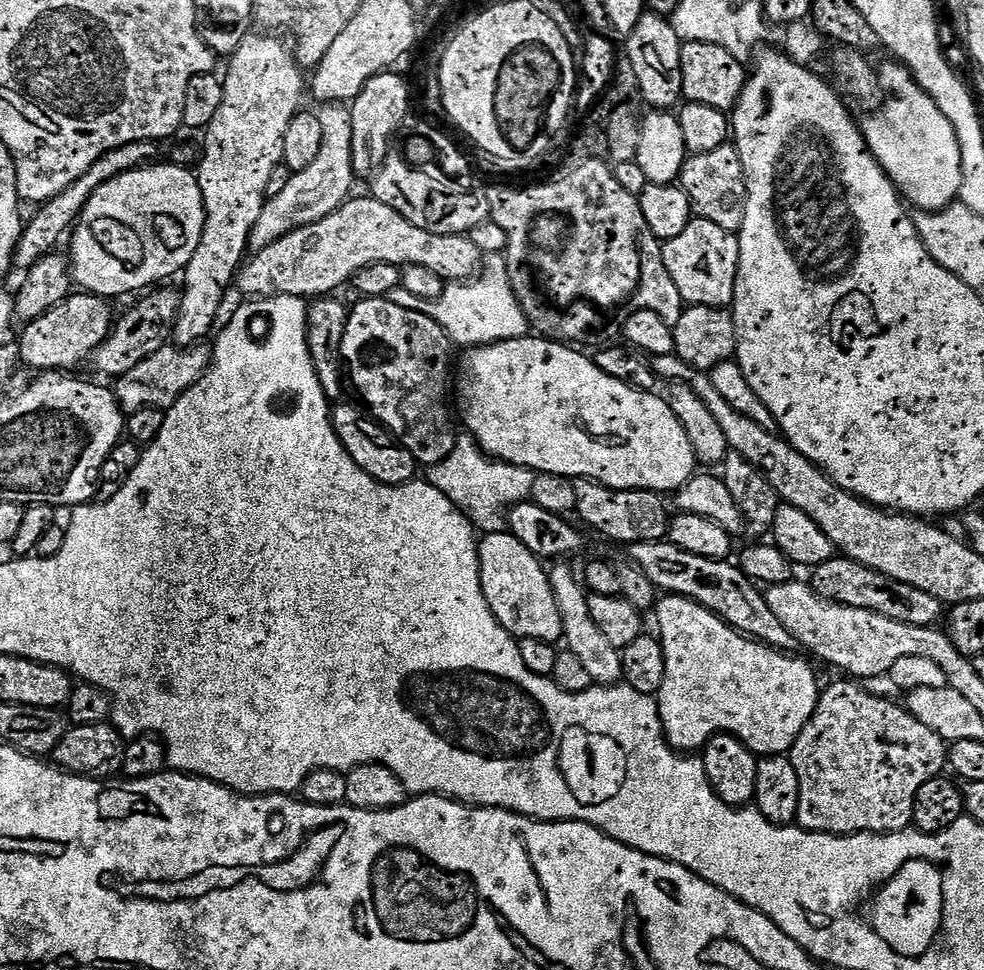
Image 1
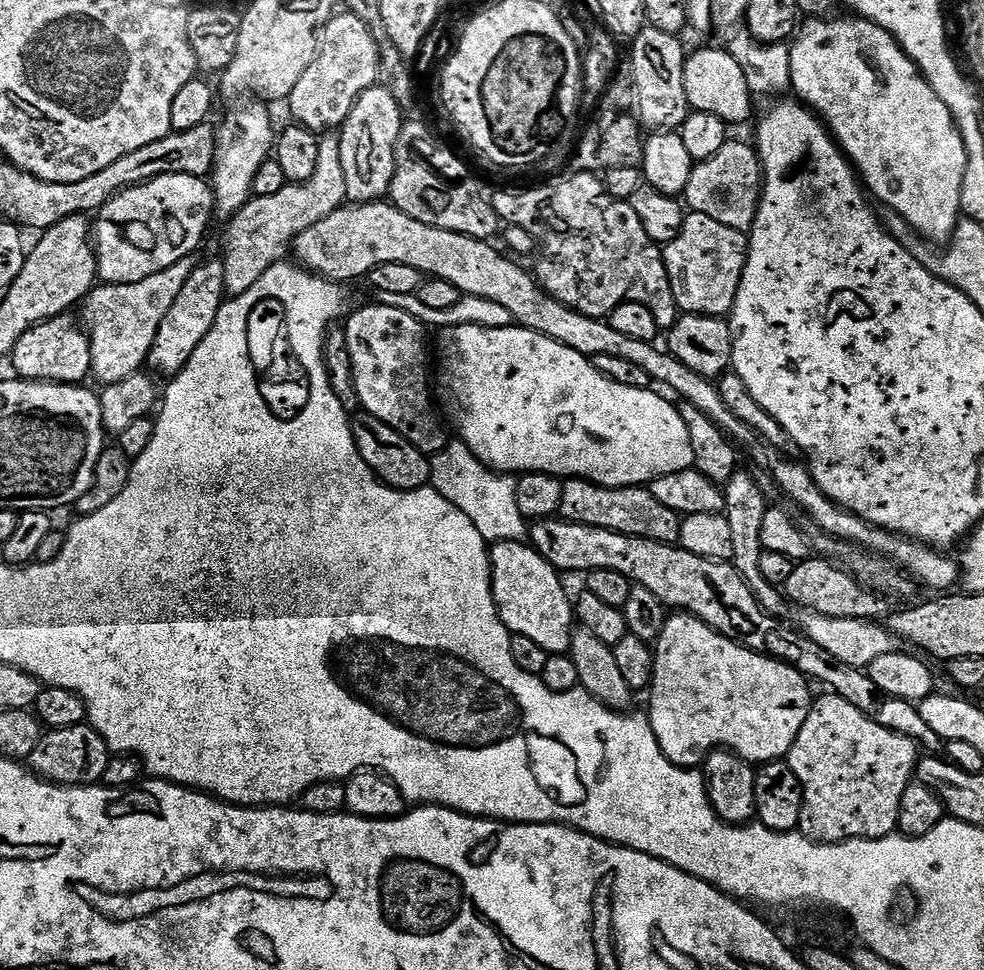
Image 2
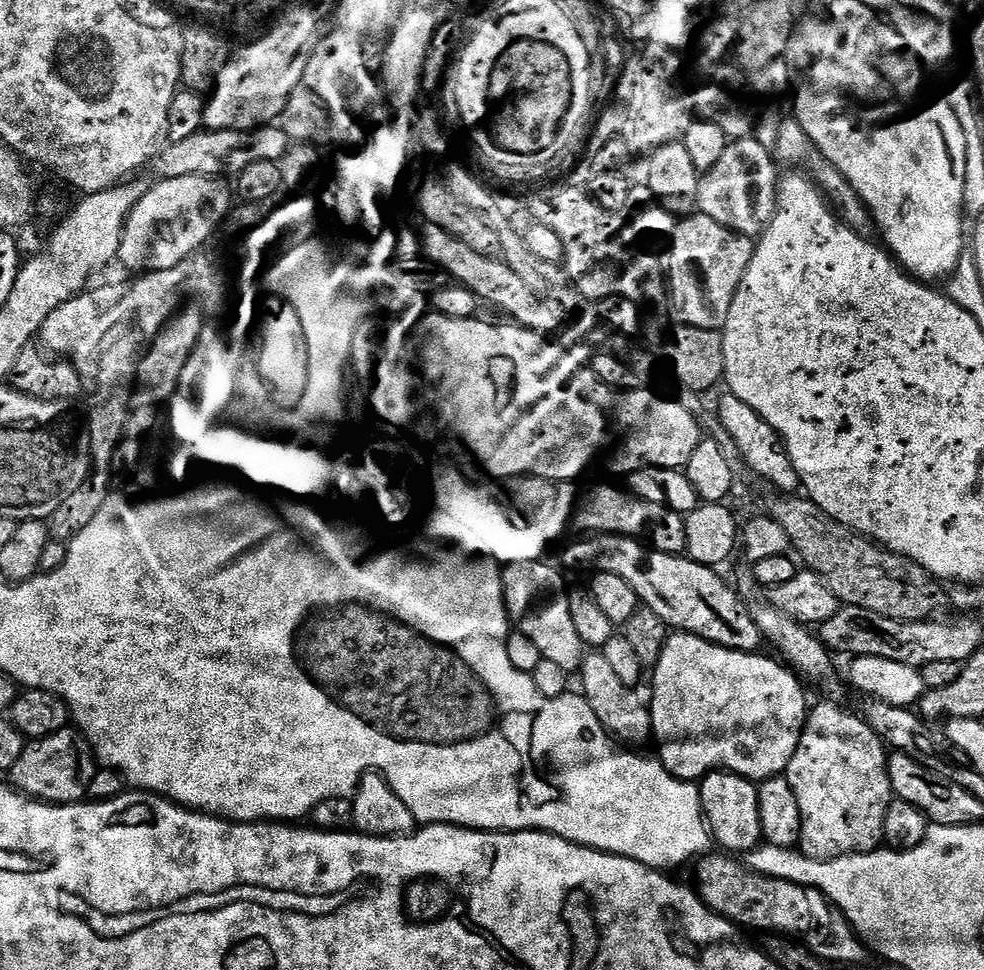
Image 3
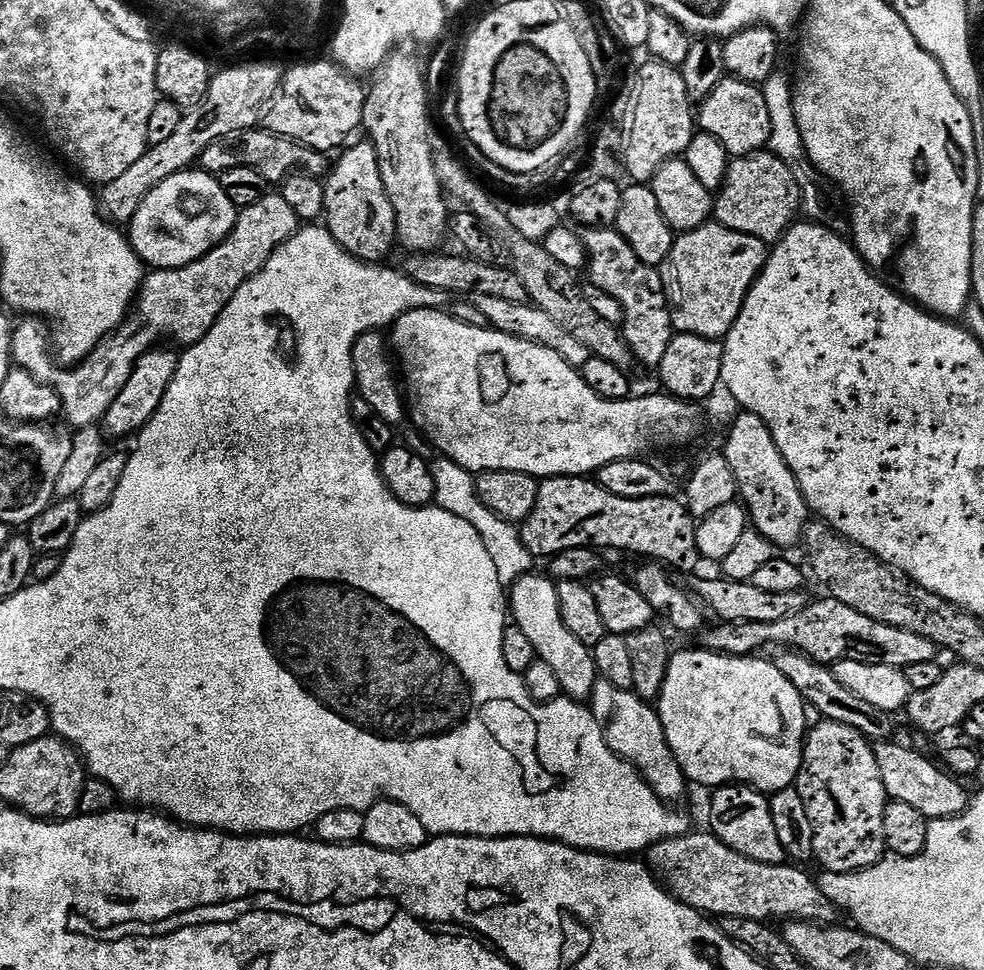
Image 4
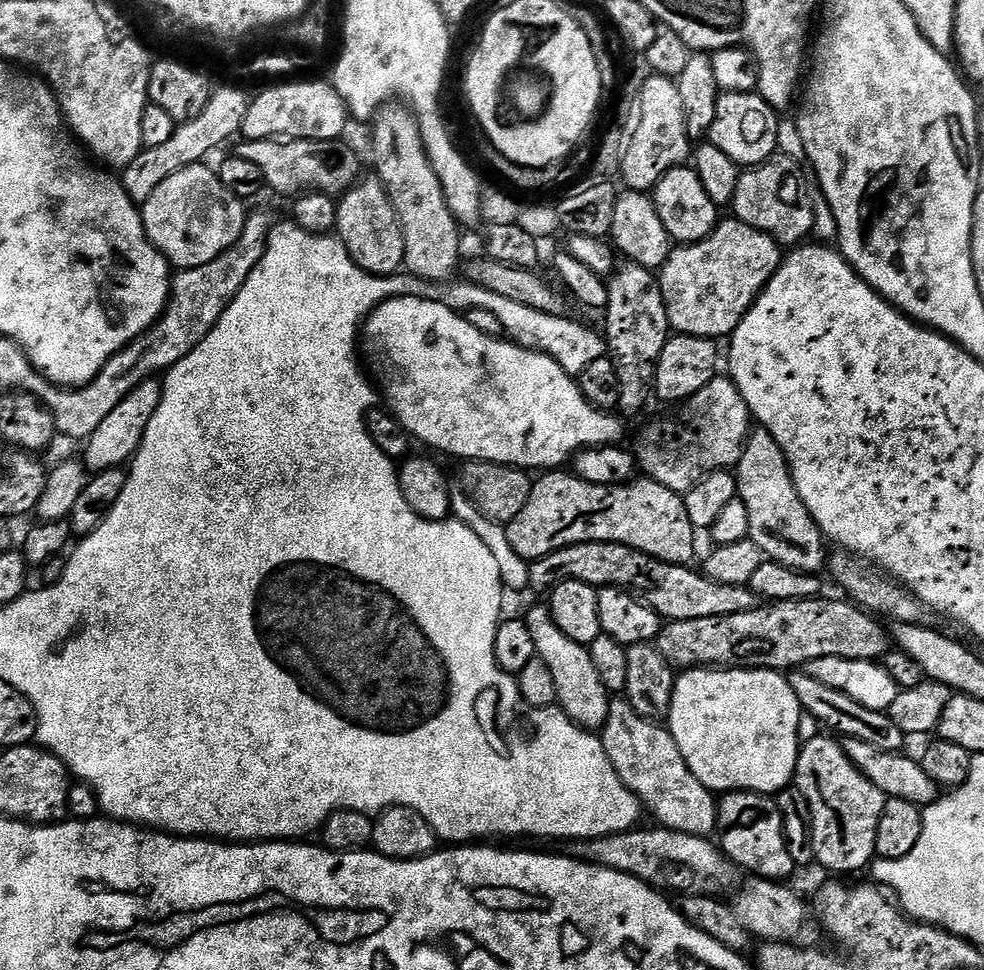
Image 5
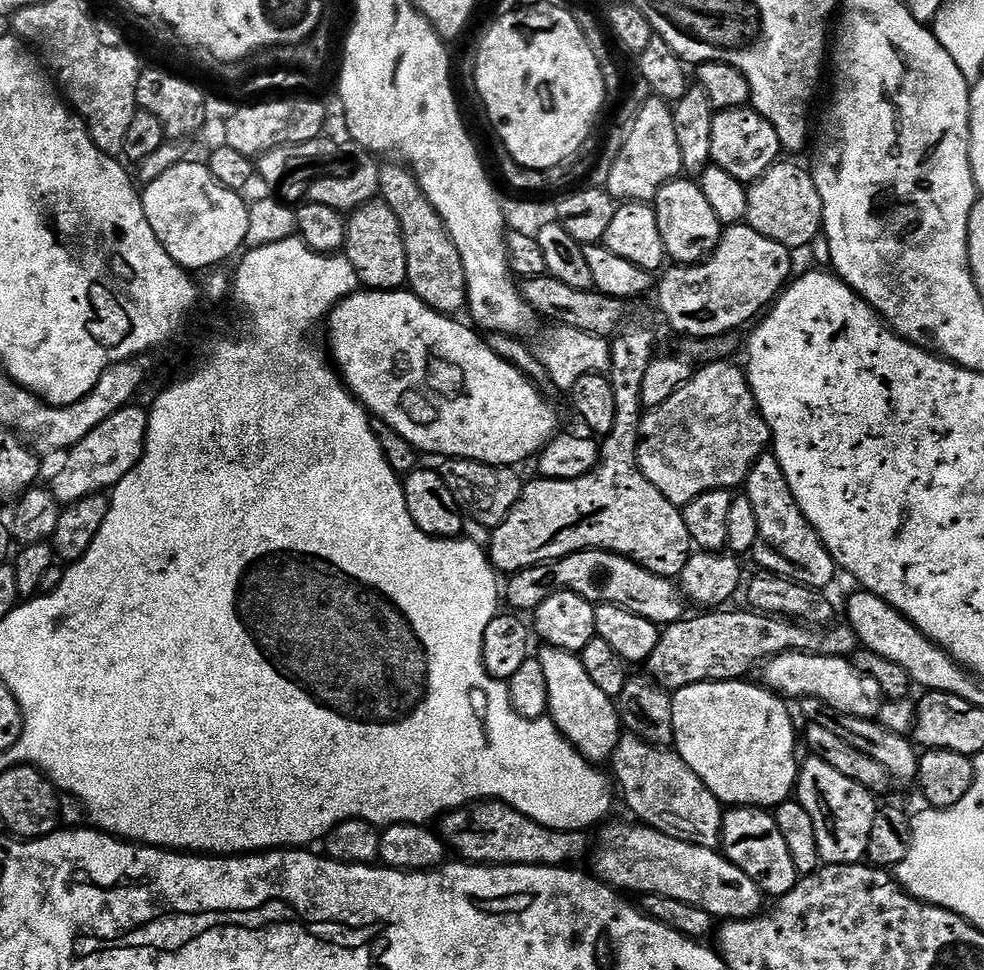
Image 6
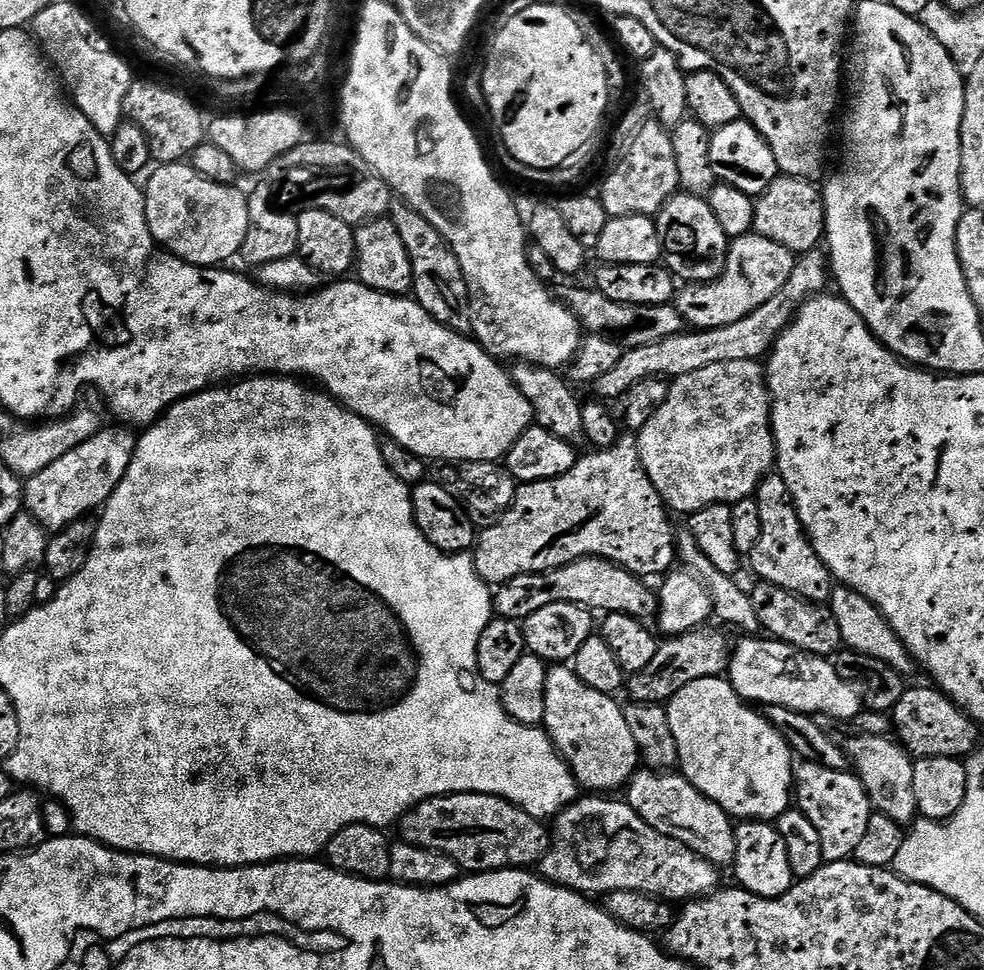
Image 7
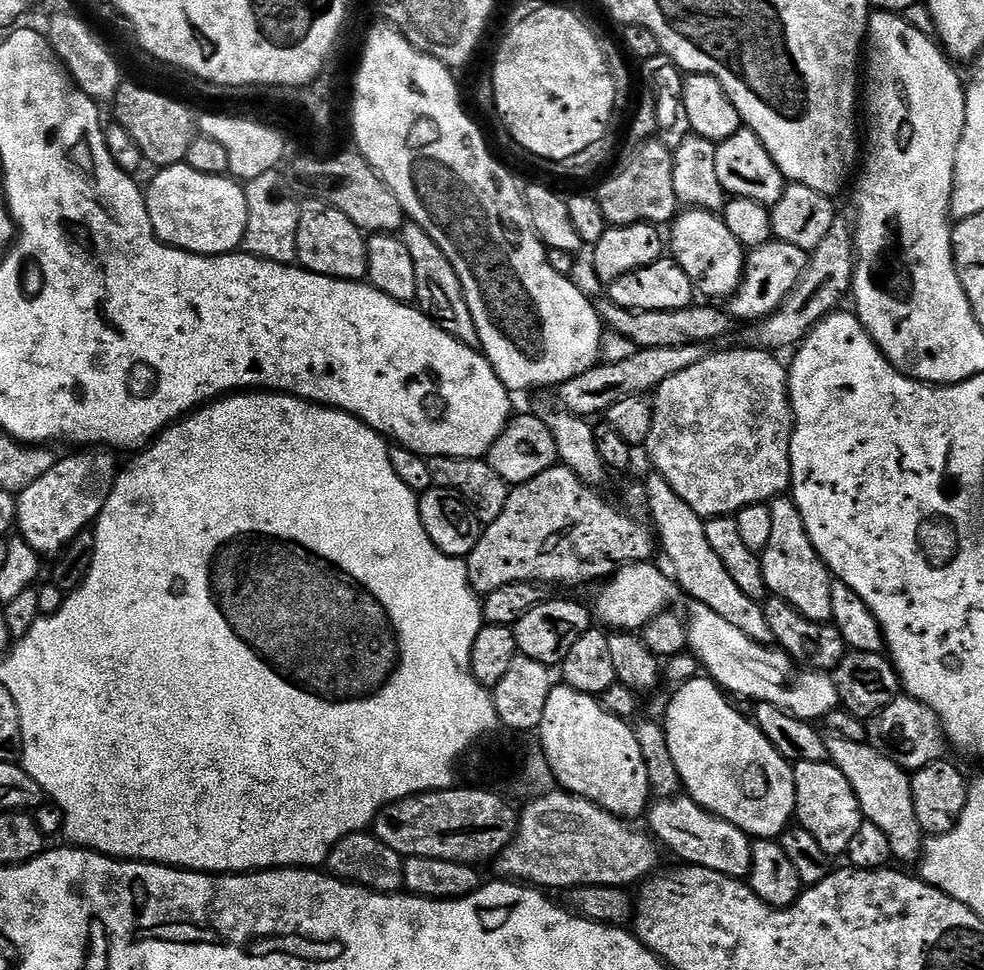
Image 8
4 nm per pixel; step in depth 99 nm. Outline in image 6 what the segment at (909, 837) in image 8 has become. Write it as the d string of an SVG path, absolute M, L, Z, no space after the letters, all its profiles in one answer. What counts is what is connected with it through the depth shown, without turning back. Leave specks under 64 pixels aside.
M803 697L799 701L800 712L805 716L805 721L823 726L825 730L830 730L830 734L842 738L842 742L846 742L850 746L854 746L854 750L862 750L866 754L870 754L870 758L874 758L874 762L878 762L878 766L882 766L888 771L889 777L893 781L917 779L919 770L920 756L915 743L908 736L899 736L894 734L894 730L886 730L886 726L882 726L879 720L867 720L866 718L858 718L854 714L842 714L842 710L834 710L834 706L830 706L826 702L822 702L818 698Z

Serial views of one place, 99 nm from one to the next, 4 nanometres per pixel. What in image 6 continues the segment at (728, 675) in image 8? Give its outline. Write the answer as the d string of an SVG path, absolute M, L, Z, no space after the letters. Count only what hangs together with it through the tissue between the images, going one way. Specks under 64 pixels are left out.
M783 652L781 656L773 656L771 660L767 661L763 665L762 671L764 671L765 680L763 683L781 697L796 696L795 698L803 698L809 696L810 698L818 698L822 702L834 706L834 710L842 710L842 714L854 714L858 718L876 719L878 710L884 705L886 699L878 686L878 682L874 682L874 678L863 676L852 665L851 659L843 656L815 656L813 652Z

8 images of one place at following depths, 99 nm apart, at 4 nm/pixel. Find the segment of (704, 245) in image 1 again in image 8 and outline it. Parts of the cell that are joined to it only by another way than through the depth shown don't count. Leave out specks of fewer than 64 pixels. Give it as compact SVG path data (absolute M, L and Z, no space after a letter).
M771 239L767 244L751 249L744 262L743 279L737 290L726 304L726 311L737 321L755 322L769 316L774 309L790 294L808 265L809 253L798 246L790 246L778 239Z

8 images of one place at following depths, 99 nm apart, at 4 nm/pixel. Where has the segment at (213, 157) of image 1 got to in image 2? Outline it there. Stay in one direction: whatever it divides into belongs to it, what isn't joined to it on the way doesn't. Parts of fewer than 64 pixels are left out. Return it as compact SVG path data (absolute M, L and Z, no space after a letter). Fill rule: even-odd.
M264 102L244 104L237 112L232 112L224 120L224 125L219 125L216 137L216 163L212 165L210 183L214 197L214 212L217 217L231 218L248 205L253 199L252 183L254 174L258 174L258 166L266 162L274 152L274 131L272 132L272 116L268 113L269 105ZM223 259L208 260L205 264L204 261L197 263L190 278L186 278L178 298L174 298L174 306L170 306L166 318L162 318L158 334L154 334L154 346L150 346L147 367L157 377L175 378L184 369L186 362L194 358L194 350L198 350L202 338L210 334L218 318L218 310L223 306L225 299Z

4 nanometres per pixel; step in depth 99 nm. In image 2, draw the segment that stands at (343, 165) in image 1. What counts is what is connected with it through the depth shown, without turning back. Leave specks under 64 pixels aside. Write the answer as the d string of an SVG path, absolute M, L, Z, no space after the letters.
M328 134L321 139L318 170L314 178L301 184L290 184L278 194L269 194L266 198L253 198L241 212L227 221L228 229L224 232L224 290L229 297L235 298L246 294L266 270L270 270L289 255L295 245L298 234L310 230L314 222L322 222L336 208L345 203L346 178L342 175L340 157L340 138Z

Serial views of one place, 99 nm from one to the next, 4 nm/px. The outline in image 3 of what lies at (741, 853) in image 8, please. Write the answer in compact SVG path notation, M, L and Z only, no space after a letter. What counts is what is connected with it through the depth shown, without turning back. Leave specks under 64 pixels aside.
M592 650L585 655L584 661L580 663L578 679L581 688L579 691L587 700L590 710L598 714L598 722L602 722L602 726L617 741L628 746L640 746L636 744L644 744L647 740L649 743L653 739L651 707L646 703L645 697L643 700L639 696L636 688L626 686L626 682L619 680L603 651Z

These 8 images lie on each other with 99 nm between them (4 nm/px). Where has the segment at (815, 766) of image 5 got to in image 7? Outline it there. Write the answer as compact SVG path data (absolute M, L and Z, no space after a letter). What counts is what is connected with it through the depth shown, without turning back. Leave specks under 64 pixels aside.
M804 762L794 772L794 800L799 811L818 830L822 838L825 861L846 860L855 857L858 842L866 835L866 826L874 809L859 776L851 771L830 770L820 764Z

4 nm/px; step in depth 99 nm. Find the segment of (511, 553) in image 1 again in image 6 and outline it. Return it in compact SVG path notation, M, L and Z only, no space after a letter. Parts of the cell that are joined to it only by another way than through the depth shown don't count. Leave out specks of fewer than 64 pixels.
M547 646L541 647L541 649L541 652L538 652L538 659L542 662L542 670L546 670L548 716L556 723L556 729L572 744L572 747L577 748L593 764L600 766L603 765L603 760L604 763L611 761L622 735L617 701L611 696L602 694L602 690L598 690L598 686L594 686L594 681L591 680L590 674L586 674L586 666L582 666L577 653Z

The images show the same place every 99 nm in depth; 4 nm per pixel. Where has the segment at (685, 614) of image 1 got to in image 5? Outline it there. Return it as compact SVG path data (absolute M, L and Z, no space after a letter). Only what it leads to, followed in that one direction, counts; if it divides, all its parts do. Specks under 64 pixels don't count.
M689 668L676 676L666 727L671 732L686 766L714 794L758 792L775 797L793 783L800 757L800 716L798 694L790 686L787 675L770 668Z

